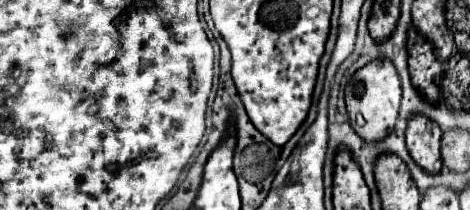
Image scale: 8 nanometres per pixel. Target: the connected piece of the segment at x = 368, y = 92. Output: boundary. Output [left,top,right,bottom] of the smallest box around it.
[346,59,402,143]

